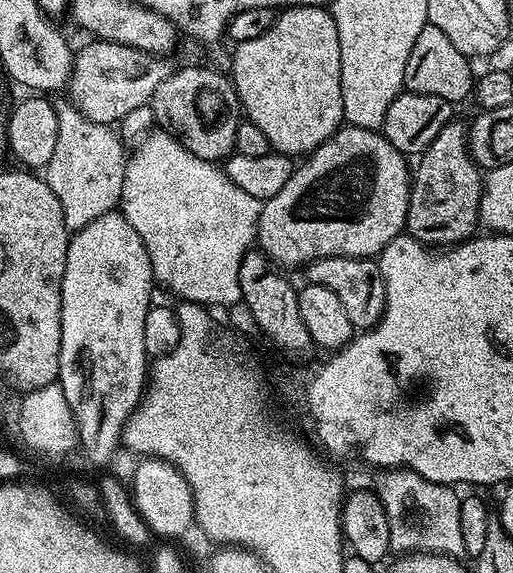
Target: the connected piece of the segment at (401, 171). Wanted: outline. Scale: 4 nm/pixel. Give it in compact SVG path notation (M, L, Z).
M342 126L300 163L294 167L291 178L287 178L287 186L261 205L255 244L274 264L290 270L328 256L377 258L387 242L405 232L411 164L405 153L395 150L380 131Z

